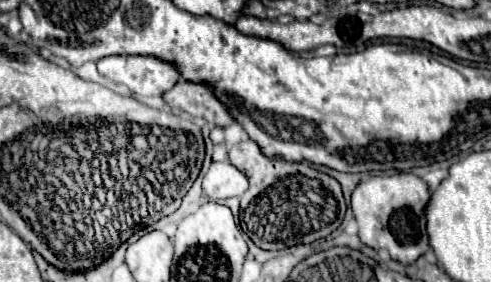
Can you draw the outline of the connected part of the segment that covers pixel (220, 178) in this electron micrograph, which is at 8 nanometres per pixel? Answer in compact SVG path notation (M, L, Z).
M217 161L211 163L209 171L203 177L203 193L211 199L229 199L229 197L241 197L247 191L249 183L245 175L233 167L229 161Z

